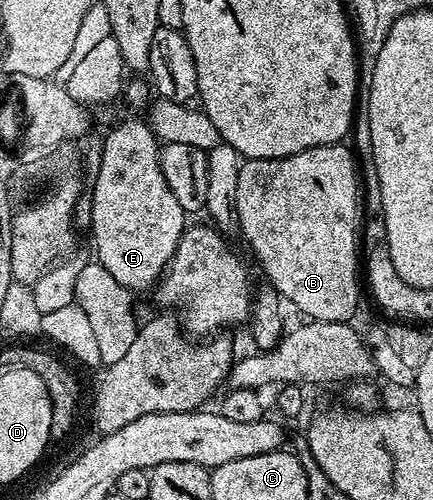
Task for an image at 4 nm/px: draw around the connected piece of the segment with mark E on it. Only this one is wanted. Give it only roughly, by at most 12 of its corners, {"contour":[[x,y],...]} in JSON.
{"contour":[[148,122],[104,136],[96,262],[130,292],[165,272],[187,212]]}

